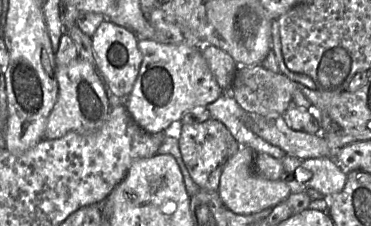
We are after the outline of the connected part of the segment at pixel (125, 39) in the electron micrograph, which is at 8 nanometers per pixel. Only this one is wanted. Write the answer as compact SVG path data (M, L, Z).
M104 20L91 39L95 54L96 68L106 88L109 93L125 100L133 89L142 63L142 54L138 49L137 36L126 27L113 23L110 20Z

